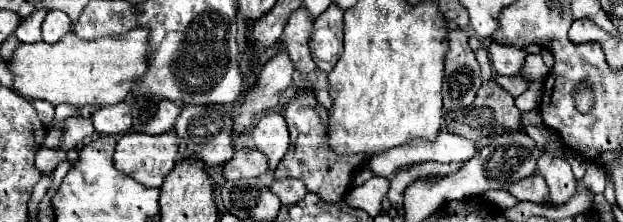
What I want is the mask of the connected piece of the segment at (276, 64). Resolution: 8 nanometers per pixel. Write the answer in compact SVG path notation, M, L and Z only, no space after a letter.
M284 50L278 52L272 60L268 60L264 64L264 68L258 74L258 82L244 96L240 112L234 118L234 124L232 124L232 136L234 138L240 136L242 132L246 132L254 124L256 114L260 114L264 110L272 110L274 106L278 106L280 94L292 82L292 72L294 72L294 66L290 64L290 58L286 56Z

